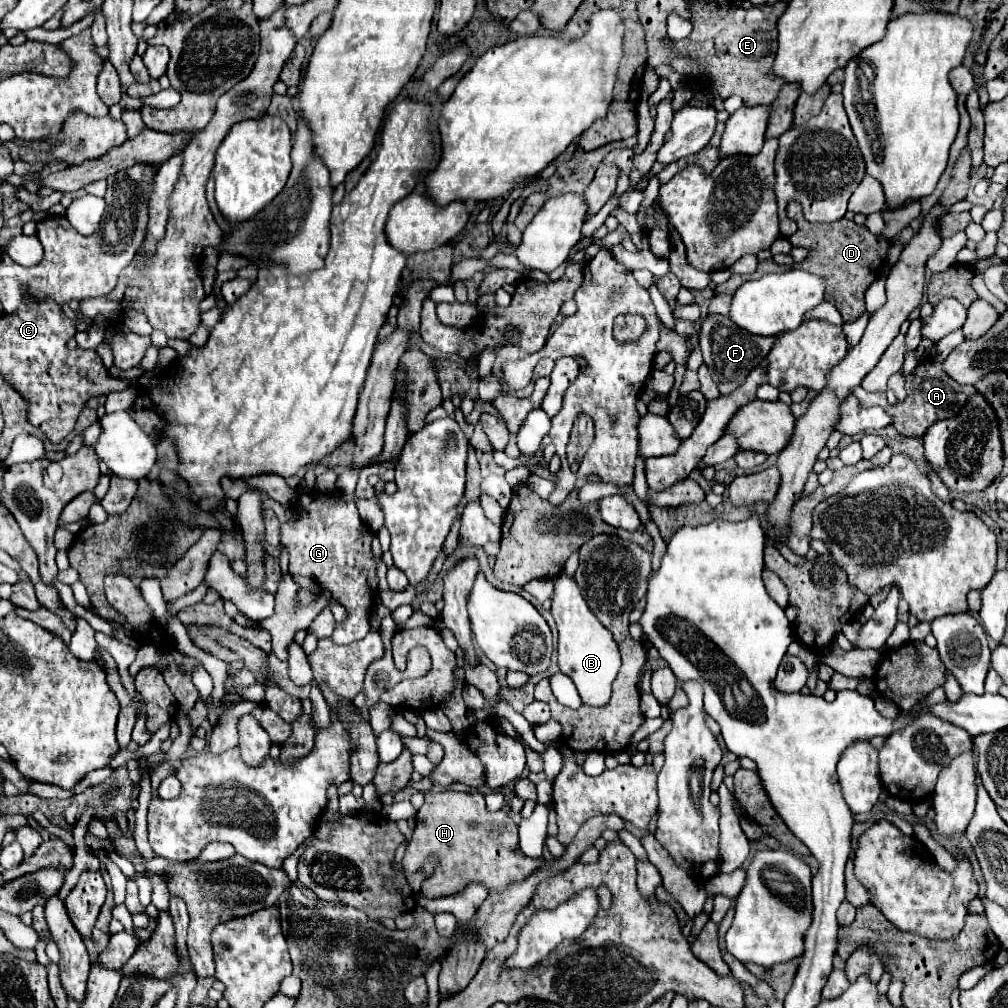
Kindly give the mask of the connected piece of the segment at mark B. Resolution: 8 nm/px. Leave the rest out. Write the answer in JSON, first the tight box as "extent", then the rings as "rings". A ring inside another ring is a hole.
{"extent":[552,572,620,706],"rings":[[[564,572],[554,578],[552,616],[558,628],[558,664],[560,672],[572,678],[580,698],[588,706],[604,706],[612,694],[612,682],[620,670],[620,652],[614,636],[594,618],[578,584]]]}

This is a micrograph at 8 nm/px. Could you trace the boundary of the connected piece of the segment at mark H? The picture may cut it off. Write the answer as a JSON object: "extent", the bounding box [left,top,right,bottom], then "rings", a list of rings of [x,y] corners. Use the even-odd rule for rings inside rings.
{"extent":[402,792,544,898],"rings":[[[426,792],[426,800],[416,816],[420,826],[414,828],[412,840],[406,846],[402,868],[404,872],[416,872],[426,856],[440,856],[434,876],[422,882],[426,898],[460,894],[472,882],[488,888],[488,894],[498,890],[502,892],[510,884],[528,878],[544,862],[542,858],[528,858],[520,850],[518,828],[512,818],[502,810],[486,810],[486,802],[480,792]]]}

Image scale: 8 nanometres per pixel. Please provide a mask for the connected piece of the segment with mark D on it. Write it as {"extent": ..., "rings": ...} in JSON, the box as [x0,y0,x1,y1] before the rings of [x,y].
{"extent":[788,220,890,322],"rings":[[[802,220],[798,232],[788,238],[794,246],[810,248],[810,256],[796,264],[796,268],[820,274],[826,280],[824,300],[832,302],[842,314],[844,322],[854,322],[864,314],[864,292],[878,278],[890,242],[882,236],[870,234],[864,226],[858,226],[854,220],[838,220],[832,224],[812,224]]]}

